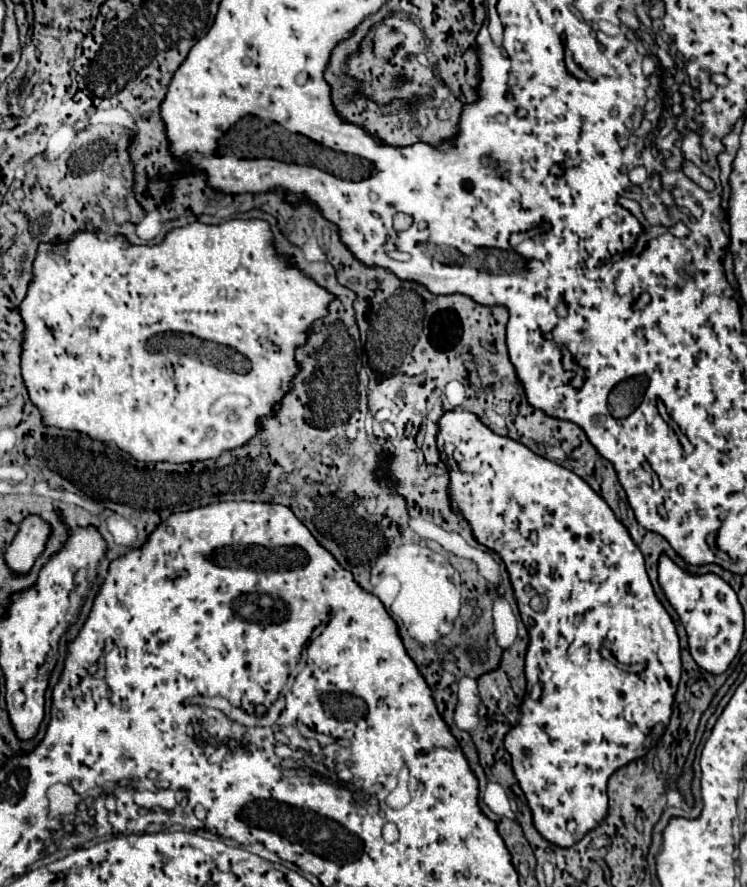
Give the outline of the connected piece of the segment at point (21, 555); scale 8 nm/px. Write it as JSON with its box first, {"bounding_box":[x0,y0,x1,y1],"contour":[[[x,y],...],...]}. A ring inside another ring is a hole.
{"bounding_box":[4,514,52,576],"contour":[[[28,514],[4,552],[4,560],[12,574],[24,576],[32,570],[36,558],[44,552],[46,542],[52,534],[52,526],[38,514]]]}

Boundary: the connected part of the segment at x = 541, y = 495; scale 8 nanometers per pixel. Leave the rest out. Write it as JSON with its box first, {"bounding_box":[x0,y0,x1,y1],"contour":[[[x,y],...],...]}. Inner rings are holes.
{"bounding_box":[436,408,682,848],"contour":[[[462,408],[446,410],[440,416],[436,446],[438,446],[440,458],[444,458],[444,462],[448,466],[448,472],[450,472],[448,494],[450,494],[450,500],[452,500],[452,510],[456,510],[458,514],[464,514],[464,520],[470,524],[476,542],[480,542],[488,550],[496,552],[502,558],[502,562],[506,564],[506,570],[508,570],[508,576],[510,576],[510,582],[512,582],[512,588],[514,588],[518,610],[520,610],[522,622],[524,622],[524,626],[528,630],[528,636],[530,636],[528,650],[526,650],[526,682],[528,682],[528,686],[540,684],[542,696],[540,696],[540,700],[526,698],[520,704],[520,722],[516,722],[516,726],[506,734],[504,748],[512,756],[512,770],[514,770],[516,780],[520,782],[520,788],[526,796],[528,808],[532,812],[534,828],[542,834],[544,840],[552,842],[554,846],[568,848],[578,838],[582,838],[584,834],[598,828],[604,822],[604,818],[608,816],[608,780],[610,780],[610,774],[624,768],[632,760],[642,758],[646,754],[644,742],[646,742],[646,736],[650,734],[650,730],[660,722],[662,724],[670,722],[672,702],[674,702],[678,682],[680,682],[680,674],[682,674],[680,644],[678,644],[680,640],[678,640],[676,628],[672,624],[672,618],[668,616],[668,612],[664,610],[664,606],[660,604],[660,600],[654,594],[654,588],[652,588],[650,578],[648,578],[646,568],[644,568],[642,552],[638,550],[638,546],[634,544],[628,530],[622,526],[622,522],[616,520],[610,506],[580,476],[576,476],[572,470],[564,468],[556,462],[550,462],[550,460],[534,454],[530,448],[526,448],[524,444],[520,444],[520,442],[516,442],[508,436],[494,434],[474,412],[468,412],[468,410],[462,410]],[[538,588],[542,588],[542,594],[546,594],[546,598],[548,598],[548,608],[544,612],[534,612],[530,608],[530,596],[538,596]],[[602,648],[608,648],[614,654],[614,658],[624,666],[636,666],[636,664],[642,666],[642,672],[640,674],[626,672],[626,670],[618,668],[616,664],[612,664],[610,660],[604,660],[602,652],[600,652]],[[568,820],[576,820],[576,824],[578,824],[576,836],[568,834],[568,830],[566,830]]]}

